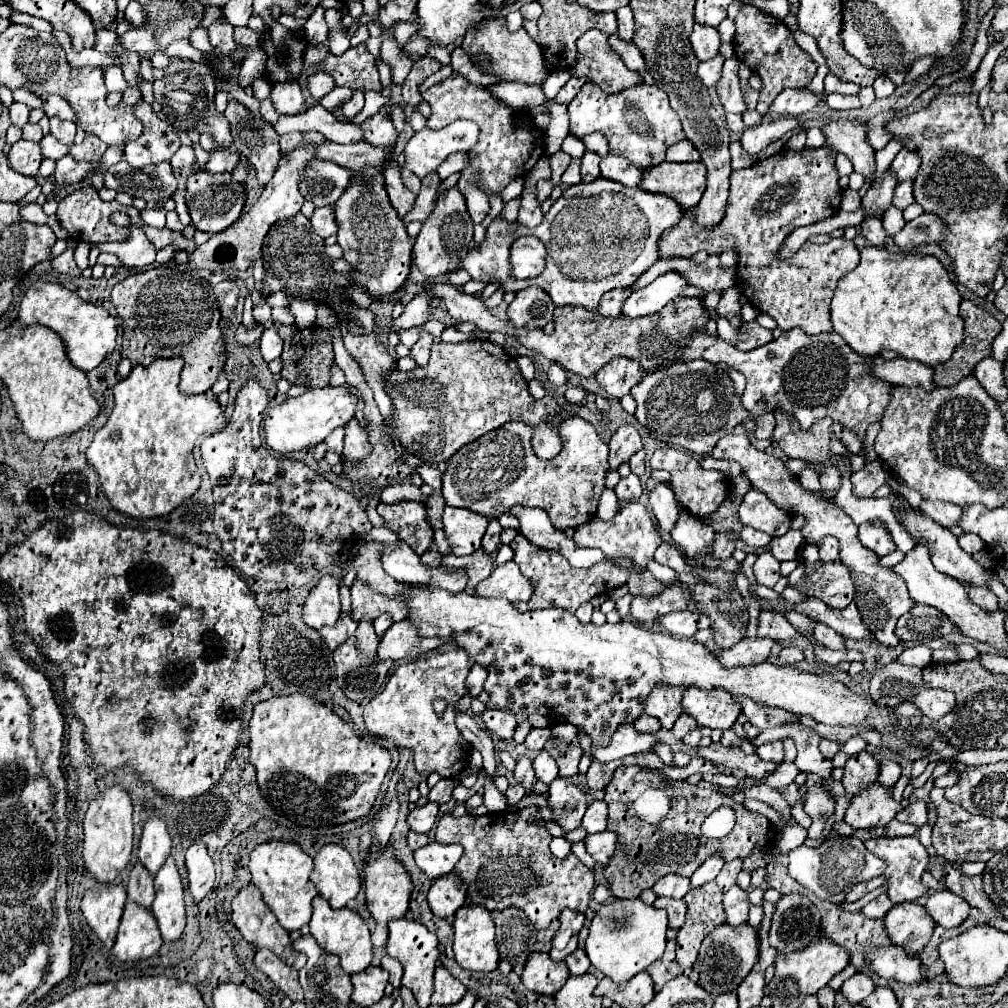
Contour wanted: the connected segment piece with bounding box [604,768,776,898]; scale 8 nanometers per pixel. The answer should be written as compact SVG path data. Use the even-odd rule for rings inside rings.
M642 768L634 778L614 778L606 786L606 804L608 804L608 830L618 834L618 850L610 862L614 868L606 868L604 876L616 898L638 898L642 890L652 888L656 880L666 874L692 876L698 866L708 856L720 854L724 862L736 858L748 858L756 848L766 850L774 842L772 822L756 812L742 808L730 796L722 794L722 806L736 810L736 826L724 838L706 838L700 832L700 824L712 810L720 804L720 794L692 786L682 780L668 778L662 770Z

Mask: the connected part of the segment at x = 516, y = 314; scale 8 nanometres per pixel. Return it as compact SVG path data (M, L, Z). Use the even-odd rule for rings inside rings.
M528 286L520 290L508 306L508 320L516 328L542 330L552 320L554 308L554 302L544 294L544 290L540 290L540 286Z

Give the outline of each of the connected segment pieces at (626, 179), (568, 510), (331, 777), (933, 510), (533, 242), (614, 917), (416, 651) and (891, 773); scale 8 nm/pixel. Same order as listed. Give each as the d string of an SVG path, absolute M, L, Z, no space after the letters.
M612 152L606 158L602 158L600 170L602 170L602 178L616 180L624 186L638 186L638 182L642 180L642 170L638 166L632 166L626 158L620 158Z
M552 416L550 426L560 432L560 438L564 442L562 452L552 460L536 458L532 450L532 426L524 422L506 422L494 432L484 434L480 440L474 440L472 444L460 448L452 460L448 460L448 470L444 474L442 482L442 496L446 504L450 506L464 506L468 510L474 510L478 514L484 514L488 518L496 518L506 512L512 504L522 506L538 506L548 512L552 524L558 530L564 530L568 526L576 528L580 524L590 522L596 516L600 494L606 490L606 472L608 472L608 444L600 438L596 428L582 420L580 416L574 418L560 418Z
M300 694L270 698L254 706L248 732L250 762L256 768L260 792L280 816L296 820L300 826L320 828L324 824L336 826L370 814L382 780L390 768L390 752L372 740L358 738L356 732L324 704Z
M922 500L920 504L922 514L930 516L934 522L938 522L944 528L952 528L958 526L960 518L962 518L962 508L956 504L948 504L948 502L930 502L930 500Z
M521 237L510 249L510 274L516 280L538 276L544 270L545 257L545 246L537 237Z
M614 900L604 904L592 924L586 938L586 954L604 976L614 982L628 982L638 972L646 970L654 960L658 960L666 948L666 912L646 906L640 900Z
M402 620L402 622L394 622L380 638L378 658L380 660L390 658L394 662L410 660L410 658L428 654L446 642L448 638L420 638L416 634L416 628L408 620Z
M882 758L882 760L880 760L880 778L878 778L878 780L880 780L884 786L894 786L896 780L900 778L900 774L902 774L902 768L900 768L898 762L888 760L888 758Z

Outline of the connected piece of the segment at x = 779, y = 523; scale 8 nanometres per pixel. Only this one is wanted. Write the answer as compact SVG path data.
M750 488L740 504L740 522L770 536L784 536L792 518L784 514L764 492Z

